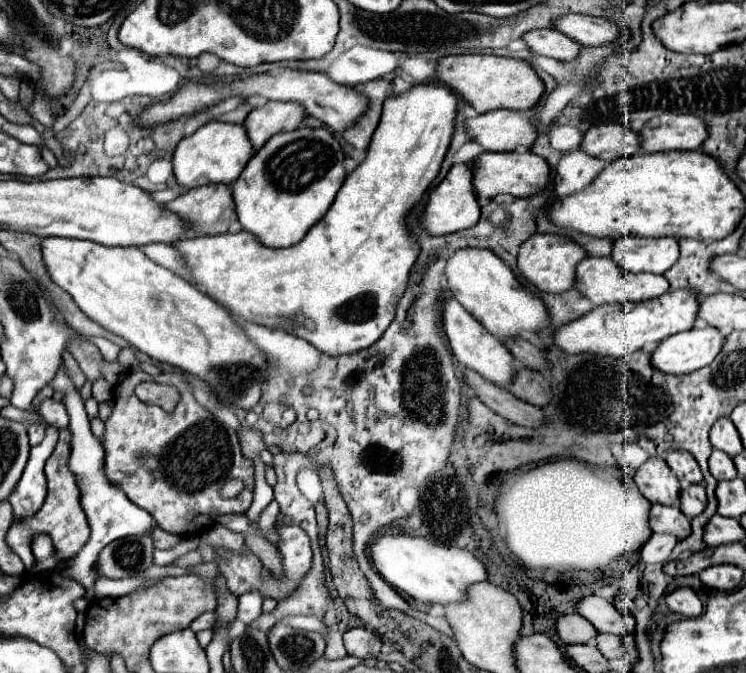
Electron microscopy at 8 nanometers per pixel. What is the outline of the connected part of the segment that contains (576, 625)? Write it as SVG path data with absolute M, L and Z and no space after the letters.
M581 614L561 616L557 620L557 632L565 644L589 644L597 634L597 630Z

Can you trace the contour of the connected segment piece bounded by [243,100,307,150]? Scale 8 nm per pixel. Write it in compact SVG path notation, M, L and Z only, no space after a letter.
M269 100L263 108L251 110L243 124L253 148L259 150L273 134L299 128L305 116L307 112L297 102Z

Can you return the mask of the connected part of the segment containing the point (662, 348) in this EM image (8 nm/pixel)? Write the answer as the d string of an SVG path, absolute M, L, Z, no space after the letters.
M713 326L691 328L665 338L651 354L651 364L667 374L689 374L715 360L725 336Z

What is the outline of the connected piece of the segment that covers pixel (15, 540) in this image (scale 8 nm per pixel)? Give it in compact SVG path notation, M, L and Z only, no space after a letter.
M65 428L65 430L59 430L59 442L57 442L53 454L49 456L49 460L45 464L45 476L47 476L47 484L49 484L45 504L31 518L25 518L25 520L15 518L9 532L7 532L7 538L5 538L7 546L23 560L25 570L31 570L37 564L37 560L29 548L33 534L43 532L43 534L49 534L53 538L53 548L55 548L57 560L75 558L75 554L79 554L79 550L87 544L87 538L91 536L91 528L89 528L85 510L81 506L81 490L77 486L77 478L75 478L75 474L71 474L71 470L67 466L69 456L71 456L71 430Z

